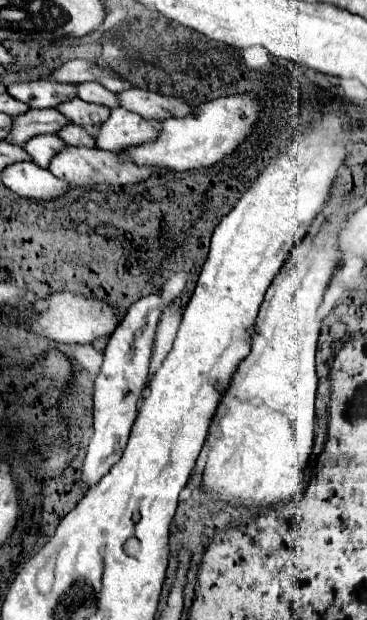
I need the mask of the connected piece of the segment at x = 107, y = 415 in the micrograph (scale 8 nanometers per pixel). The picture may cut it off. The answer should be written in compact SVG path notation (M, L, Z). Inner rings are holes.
M149 294L137 300L135 304L129 306L125 318L109 336L109 342L103 354L103 366L95 380L95 398L93 398L95 434L89 442L85 464L83 464L83 480L89 486L99 482L109 472L109 468L117 462L117 458L121 458L125 450L129 430L137 416L137 402L141 398L143 388L147 386L151 348L155 340L155 328L163 312L163 304L165 300L161 294Z

